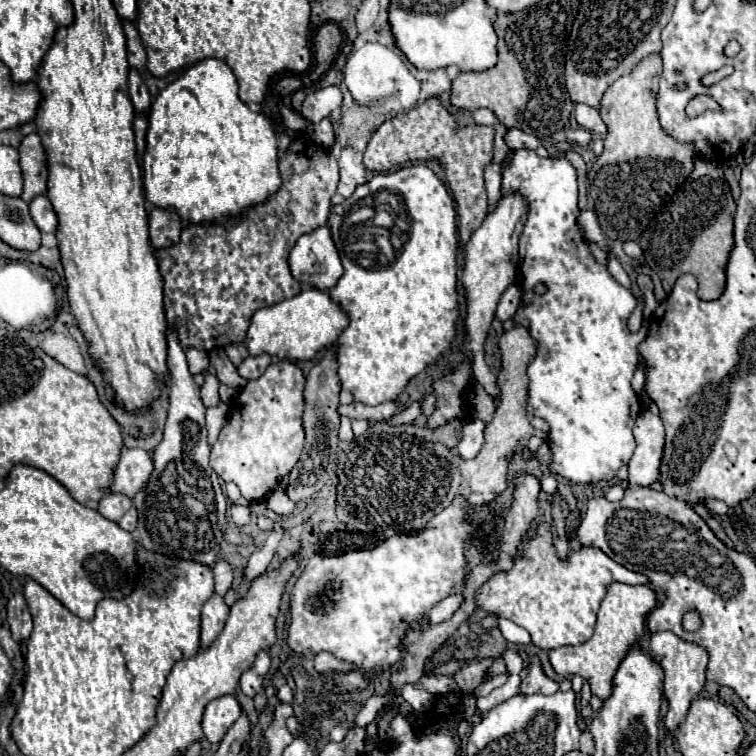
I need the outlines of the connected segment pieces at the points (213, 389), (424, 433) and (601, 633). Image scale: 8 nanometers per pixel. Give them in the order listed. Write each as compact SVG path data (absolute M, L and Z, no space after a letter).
M205 376L205 384L201 386L201 400L207 408L213 408L213 406L219 406L221 404L221 398L219 398L219 382L215 376Z
M449 420L447 424L437 426L437 428L415 426L415 436L427 438L429 442L441 442L441 444L445 444L449 448L455 448L457 442L459 442L459 426L461 426L459 420Z
M613 582L607 586L605 598L601 602L597 624L593 636L579 646L563 646L549 652L549 662L559 676L579 674L591 686L591 692L605 700L611 694L611 680L619 668L623 654L631 644L639 642L643 636L643 618L655 608L655 592L649 586L629 586L623 582Z

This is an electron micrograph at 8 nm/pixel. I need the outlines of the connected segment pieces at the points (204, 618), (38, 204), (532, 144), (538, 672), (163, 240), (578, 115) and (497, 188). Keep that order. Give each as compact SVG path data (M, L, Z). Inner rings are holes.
M213 594L205 602L201 612L201 648L209 648L217 640L227 618L229 618L229 606L223 602L221 596Z
M35 196L35 198L29 202L29 214L31 214L33 222L37 224L37 228L39 228L41 232L53 232L53 234L55 234L57 216L55 216L53 206L51 206L51 202L47 200L47 196Z
M509 130L505 134L505 142L511 150L519 150L519 148L529 148L529 150L537 150L539 146L543 146L543 140L535 138L535 136L527 136L525 132L521 130Z
M535 664L529 674L525 676L525 680L521 680L521 692L523 694L555 694L559 690L559 684L549 680L541 666Z
M155 208L149 214L149 240L153 248L169 248L179 242L181 234L181 218L179 218L179 230L177 230L177 214Z
M577 104L575 106L575 120L581 128L587 128L591 132L595 132L597 136L605 136L607 134L607 126L603 124L599 112L587 104Z
M489 164L485 168L485 188L489 194L489 204L487 204L487 212L493 212L499 198L501 198L501 166L499 164Z

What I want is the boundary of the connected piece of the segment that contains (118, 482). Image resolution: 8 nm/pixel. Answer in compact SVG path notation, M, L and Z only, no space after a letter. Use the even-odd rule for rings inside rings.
M123 448L121 458L113 470L113 494L123 494L127 498L133 498L151 476L153 462L149 454L141 448Z

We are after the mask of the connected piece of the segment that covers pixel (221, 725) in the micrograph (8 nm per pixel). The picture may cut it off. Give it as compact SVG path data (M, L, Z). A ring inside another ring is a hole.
M225 694L211 700L203 712L203 732L209 742L219 742L223 734L233 726L233 722L241 716L241 706L237 696Z

